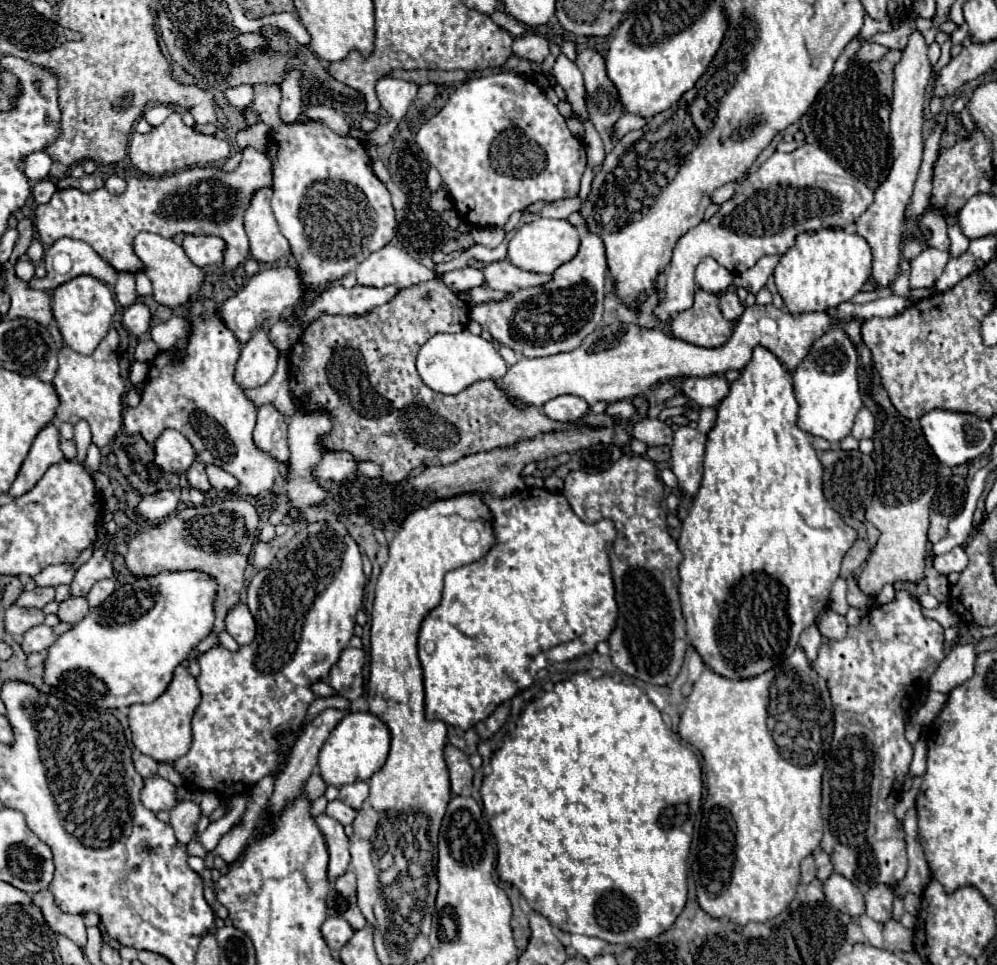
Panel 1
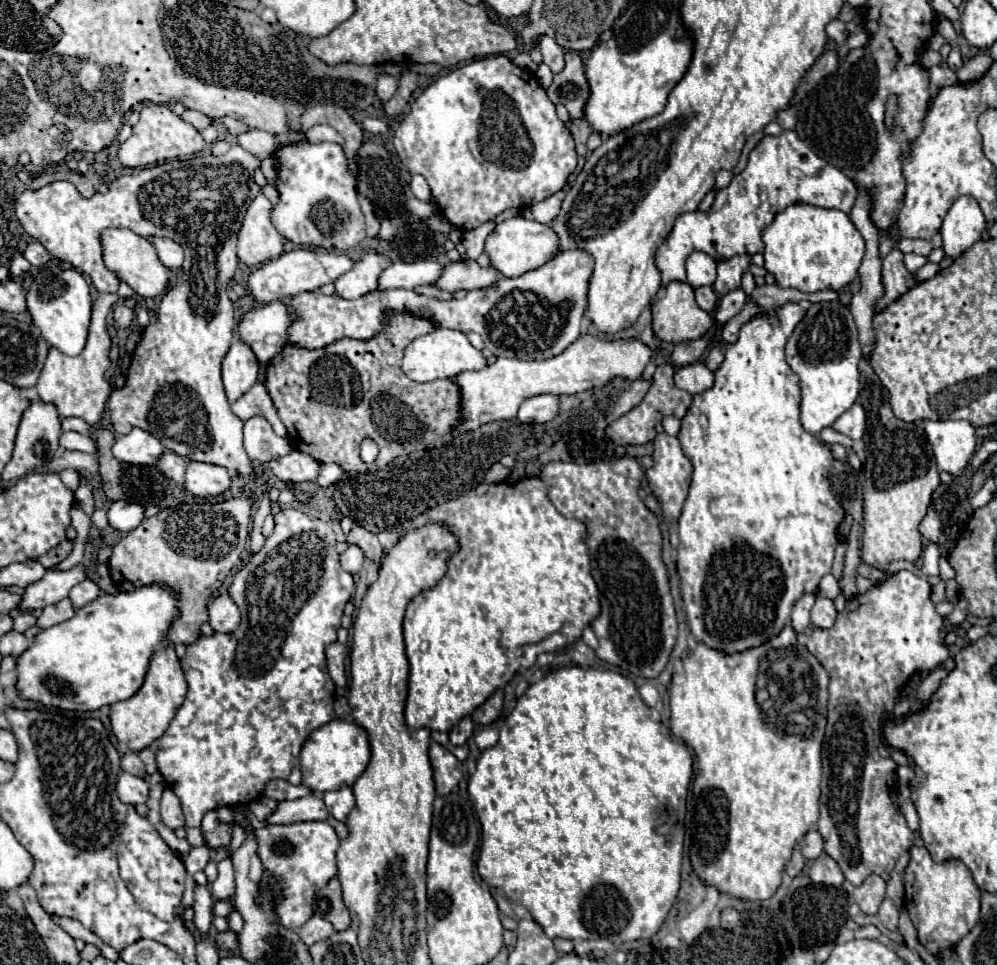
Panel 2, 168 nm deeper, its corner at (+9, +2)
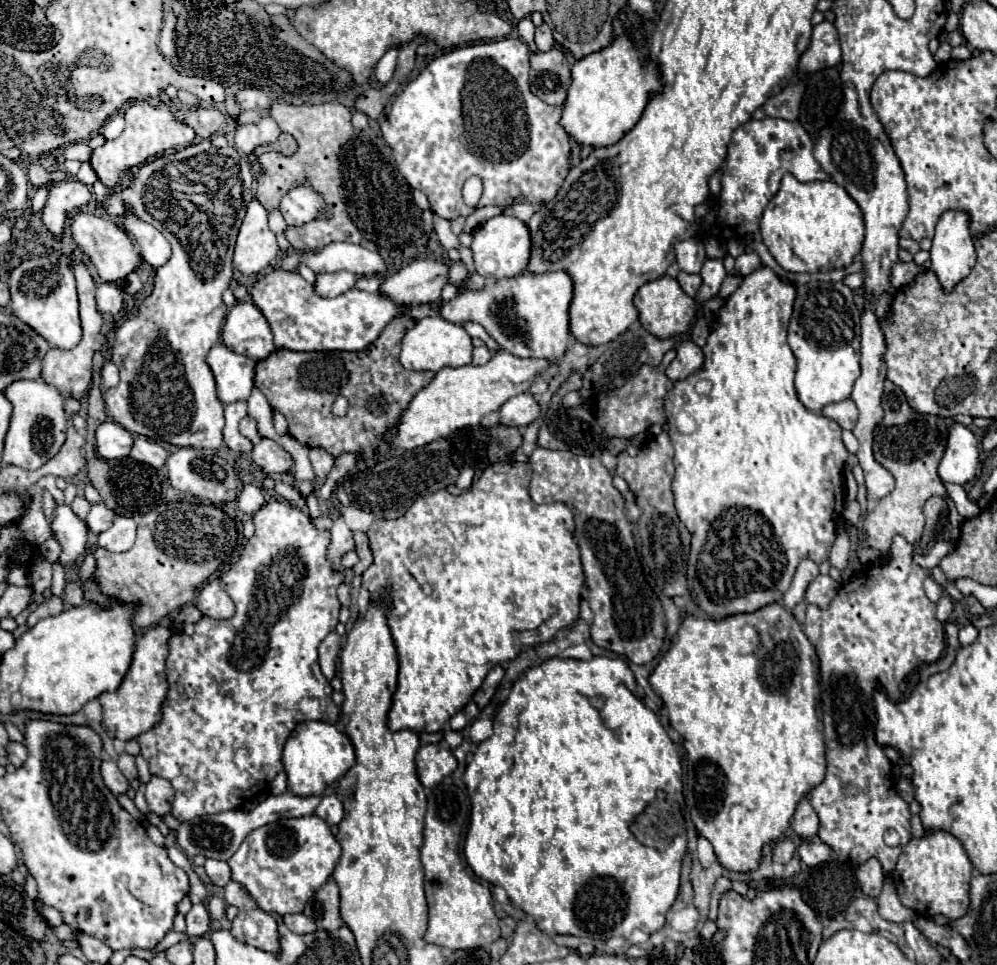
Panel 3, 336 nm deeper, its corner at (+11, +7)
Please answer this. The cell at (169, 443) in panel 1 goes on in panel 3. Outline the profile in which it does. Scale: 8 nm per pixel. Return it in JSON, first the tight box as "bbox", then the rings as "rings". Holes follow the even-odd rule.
{"bbox":[96,422,134,460],"rings":[[[104,422],[96,430],[96,450],[104,460],[114,460],[114,458],[126,458],[130,456],[134,444],[134,436],[124,430],[118,422]]]}

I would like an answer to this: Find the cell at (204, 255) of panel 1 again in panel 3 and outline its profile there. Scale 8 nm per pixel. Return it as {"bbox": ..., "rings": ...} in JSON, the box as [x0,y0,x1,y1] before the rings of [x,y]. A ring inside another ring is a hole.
{"bbox":[122,214,172,270],"rings":[[[126,214],[122,226],[128,234],[134,236],[144,260],[154,270],[164,266],[164,262],[168,262],[168,258],[172,256],[172,250],[168,246],[168,240],[164,238],[164,234],[160,234],[160,230],[156,230],[154,226],[138,220],[134,214]]]}

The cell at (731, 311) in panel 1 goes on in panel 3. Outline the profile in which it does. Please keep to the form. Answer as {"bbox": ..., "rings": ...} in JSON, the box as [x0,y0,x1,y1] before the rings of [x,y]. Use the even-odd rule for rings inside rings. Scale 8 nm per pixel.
{"bbox":[676,272,700,298],"rings":[[[680,272],[676,280],[680,282],[682,290],[684,290],[688,296],[696,298],[696,290],[700,290],[700,276],[698,276],[698,274],[686,274],[686,272]]]}

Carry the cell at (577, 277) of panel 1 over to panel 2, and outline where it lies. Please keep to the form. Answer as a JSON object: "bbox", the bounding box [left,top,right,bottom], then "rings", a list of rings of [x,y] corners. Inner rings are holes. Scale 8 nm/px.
{"bbox":[284,251,594,361],"rings":[[[562,251],[562,255],[552,257],[546,265],[528,271],[520,277],[514,279],[498,279],[494,285],[486,289],[474,289],[468,291],[464,299],[456,301],[440,301],[428,295],[420,295],[416,291],[402,291],[402,289],[388,289],[388,291],[370,291],[354,301],[348,299],[338,299],[336,295],[322,295],[318,291],[306,291],[300,295],[286,297],[284,303],[298,315],[296,321],[288,325],[288,343],[302,347],[302,349],[322,349],[338,339],[350,337],[350,339],[372,339],[374,335],[382,333],[388,319],[388,311],[406,311],[416,317],[432,321],[436,327],[446,327],[446,329],[458,329],[458,331],[474,331],[482,335],[484,345],[496,355],[496,357],[510,357],[510,359],[524,359],[524,361],[534,361],[534,359],[550,359],[560,355],[568,345],[572,345],[580,337],[580,323],[586,311],[586,291],[588,291],[588,281],[592,275],[592,265],[594,261],[586,251]]]}

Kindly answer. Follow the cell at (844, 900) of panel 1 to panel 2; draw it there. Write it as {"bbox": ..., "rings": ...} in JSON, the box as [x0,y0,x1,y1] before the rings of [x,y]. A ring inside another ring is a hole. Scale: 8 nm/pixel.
{"bbox":[808,853,844,887],"rings":[[[822,853],[818,859],[812,861],[808,875],[814,883],[824,883],[824,885],[832,885],[832,887],[842,887],[842,883],[844,883],[844,875],[842,875],[838,863],[826,853]]]}

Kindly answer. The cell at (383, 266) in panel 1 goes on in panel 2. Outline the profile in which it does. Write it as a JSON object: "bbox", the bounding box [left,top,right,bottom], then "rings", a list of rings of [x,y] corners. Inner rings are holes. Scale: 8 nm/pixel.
{"bbox":[336,251,392,299],"rings":[[[370,251],[362,255],[356,265],[342,277],[336,279],[336,295],[342,299],[358,299],[360,295],[374,291],[376,281],[380,273],[390,265],[392,261],[384,255],[378,255],[376,251]]]}

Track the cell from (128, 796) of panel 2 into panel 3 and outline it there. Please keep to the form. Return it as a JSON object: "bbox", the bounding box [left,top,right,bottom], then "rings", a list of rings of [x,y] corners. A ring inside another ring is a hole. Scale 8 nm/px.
{"bbox":[102,762,130,796],"rings":[[[102,762],[102,778],[104,778],[106,786],[110,788],[110,792],[112,792],[114,796],[126,794],[126,790],[130,788],[128,778],[124,778],[124,774],[122,774],[120,768],[116,766],[116,762]]]}

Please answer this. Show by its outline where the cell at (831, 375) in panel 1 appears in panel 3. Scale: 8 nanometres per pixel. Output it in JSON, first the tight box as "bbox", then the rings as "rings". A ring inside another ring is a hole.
{"bbox":[788,282,860,412],"rings":[[[806,282],[806,284],[798,284],[796,286],[796,302],[794,302],[794,314],[792,314],[792,320],[790,320],[790,326],[788,326],[788,346],[792,348],[794,356],[796,356],[796,362],[798,362],[798,368],[796,368],[796,392],[798,392],[798,400],[804,404],[804,408],[808,408],[810,412],[820,412],[824,406],[832,404],[832,402],[842,402],[844,398],[850,398],[850,392],[852,392],[852,386],[856,382],[856,378],[860,376],[860,310],[856,308],[854,304],[854,292],[844,286],[842,282]]]}

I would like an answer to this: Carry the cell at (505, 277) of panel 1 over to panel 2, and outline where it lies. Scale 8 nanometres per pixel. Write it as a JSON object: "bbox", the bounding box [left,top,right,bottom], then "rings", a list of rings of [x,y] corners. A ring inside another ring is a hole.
{"bbox":[434,261,496,293],"rings":[[[458,261],[458,263],[448,263],[442,267],[442,275],[434,281],[434,287],[454,293],[460,289],[472,291],[472,289],[482,289],[490,287],[490,283],[496,281],[496,271],[492,267],[484,269],[476,261]]]}

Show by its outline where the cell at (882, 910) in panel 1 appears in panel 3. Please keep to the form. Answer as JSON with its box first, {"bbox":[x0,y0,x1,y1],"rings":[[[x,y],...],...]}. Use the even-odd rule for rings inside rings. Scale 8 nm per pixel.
{"bbox":[856,858,884,898],"rings":[[[870,858],[866,864],[862,864],[856,872],[856,878],[866,896],[870,896],[870,898],[880,896],[882,884],[884,884],[884,874],[882,874],[882,866],[876,858]]]}

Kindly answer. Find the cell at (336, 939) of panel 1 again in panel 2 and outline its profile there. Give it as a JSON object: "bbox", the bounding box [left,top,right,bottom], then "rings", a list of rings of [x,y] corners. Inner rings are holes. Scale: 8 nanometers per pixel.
{"bbox":[300,917,336,945],"rings":[[[312,917],[300,927],[300,941],[304,945],[312,945],[312,943],[318,943],[322,939],[328,939],[334,933],[336,933],[334,927],[330,927],[330,923],[326,923],[326,919]]]}

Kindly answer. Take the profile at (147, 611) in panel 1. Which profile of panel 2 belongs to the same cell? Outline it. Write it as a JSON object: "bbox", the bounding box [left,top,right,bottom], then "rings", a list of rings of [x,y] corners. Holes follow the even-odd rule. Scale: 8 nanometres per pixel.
{"bbox":[16,585,178,711],"rings":[[[162,585],[140,587],[118,595],[102,593],[86,607],[80,607],[72,619],[42,629],[36,635],[32,647],[28,647],[16,661],[18,695],[22,699],[32,699],[46,707],[58,707],[66,711],[96,711],[104,705],[128,699],[142,685],[154,647],[164,641],[170,623],[178,617],[178,609],[174,607],[176,597],[178,591],[170,591],[170,587]]]}

